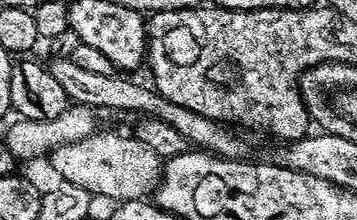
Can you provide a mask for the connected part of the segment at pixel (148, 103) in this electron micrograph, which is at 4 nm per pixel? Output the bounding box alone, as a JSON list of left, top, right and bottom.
[49,57,252,161]

